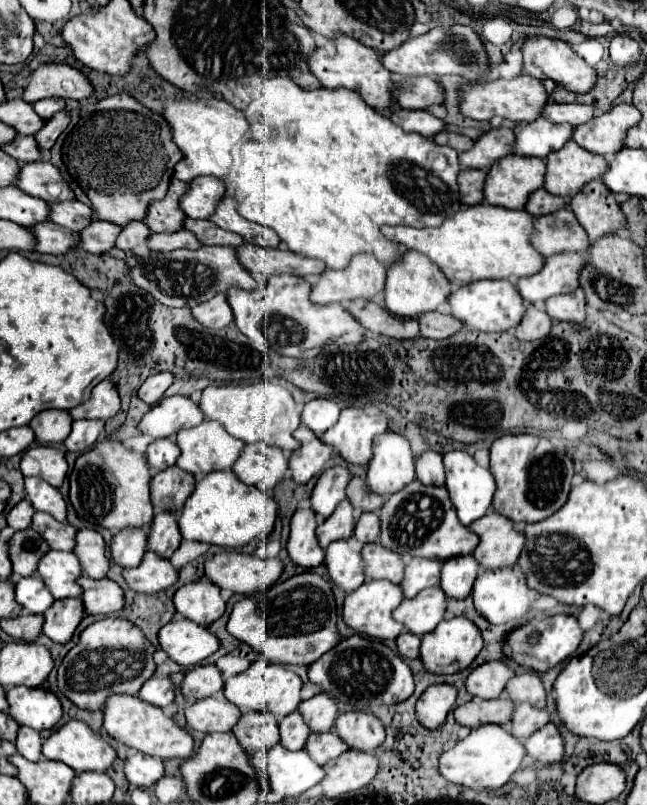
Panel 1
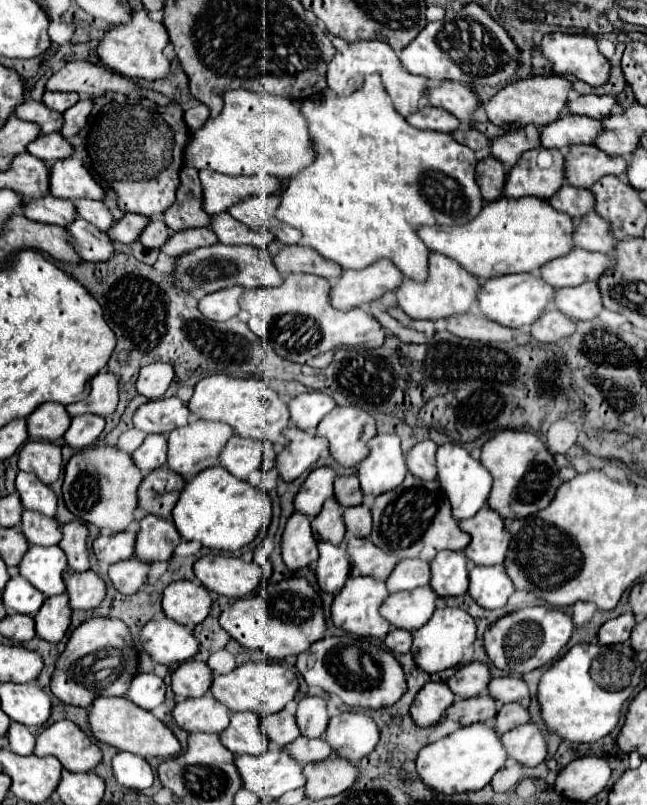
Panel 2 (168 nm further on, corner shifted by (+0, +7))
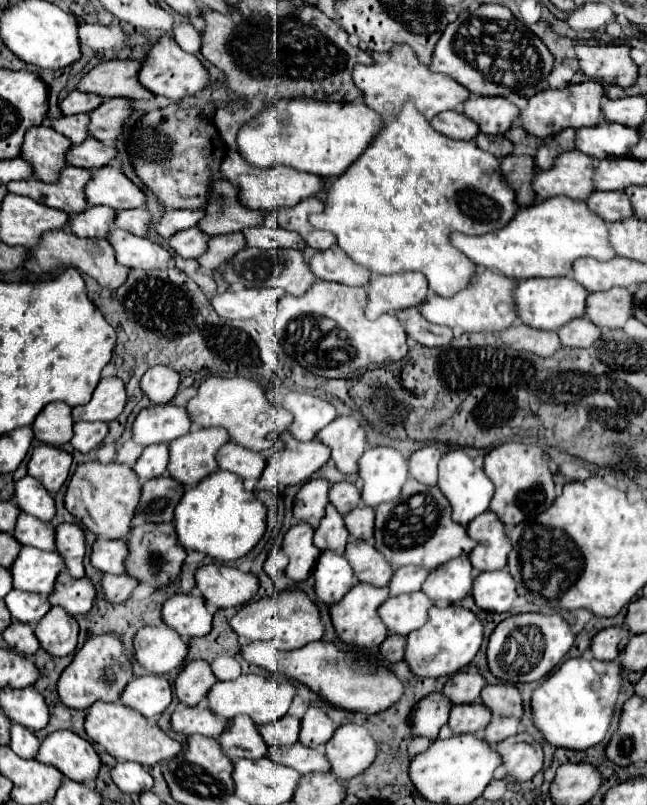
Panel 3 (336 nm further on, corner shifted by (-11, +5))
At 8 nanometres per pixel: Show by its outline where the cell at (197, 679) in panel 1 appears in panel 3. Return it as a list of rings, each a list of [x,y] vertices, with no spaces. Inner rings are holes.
[[[193,660],[179,672],[175,680],[175,694],[185,706],[199,706],[215,682],[217,678],[211,672],[211,666],[203,660]]]

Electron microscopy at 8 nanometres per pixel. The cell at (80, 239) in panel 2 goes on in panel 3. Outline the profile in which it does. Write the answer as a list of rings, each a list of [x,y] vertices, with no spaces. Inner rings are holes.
[[[113,228],[109,234],[109,242],[117,252],[117,260],[129,268],[165,270],[173,258],[171,252],[161,244],[155,244],[149,238],[127,234],[127,230]]]

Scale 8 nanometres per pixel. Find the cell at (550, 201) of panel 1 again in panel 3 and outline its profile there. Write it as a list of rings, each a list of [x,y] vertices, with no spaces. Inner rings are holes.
[[[595,192],[587,200],[589,208],[597,212],[605,222],[619,222],[623,218],[631,218],[631,200],[625,192]]]

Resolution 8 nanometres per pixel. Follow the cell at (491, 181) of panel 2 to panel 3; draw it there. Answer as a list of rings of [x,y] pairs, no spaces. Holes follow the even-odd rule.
[[[507,156],[501,162],[501,170],[507,182],[513,184],[515,192],[517,192],[517,202],[521,208],[527,208],[531,204],[535,204],[537,196],[531,190],[531,180],[535,176],[535,160],[533,156]]]

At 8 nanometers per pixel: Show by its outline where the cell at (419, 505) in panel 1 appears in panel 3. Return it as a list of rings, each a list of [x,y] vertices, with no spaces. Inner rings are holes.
[[[411,478],[405,482],[397,500],[377,506],[375,548],[395,568],[405,566],[405,564],[417,564],[427,570],[433,570],[441,566],[443,562],[449,562],[451,558],[469,554],[475,548],[475,540],[467,536],[461,524],[451,520],[451,506],[437,486],[423,486]],[[413,496],[423,496],[423,502],[417,508],[411,506]]]

